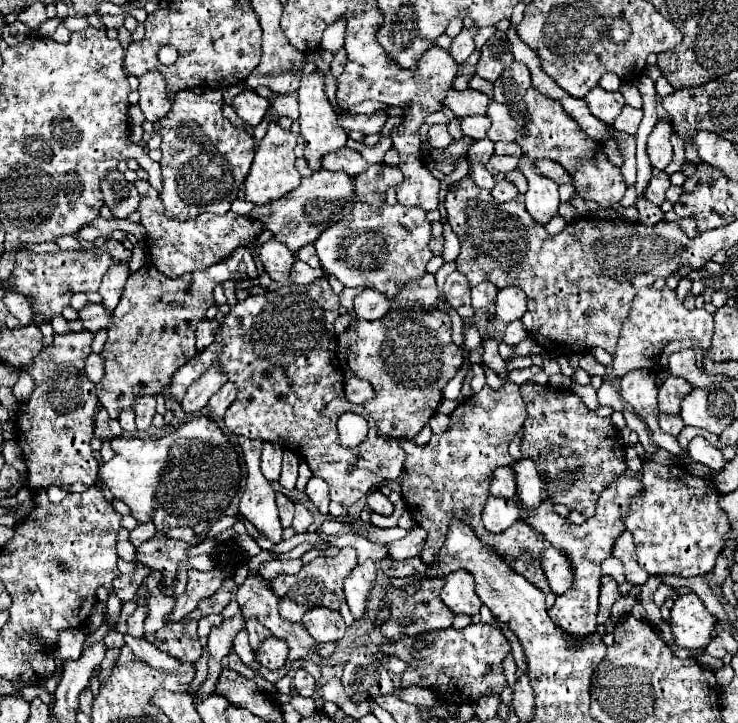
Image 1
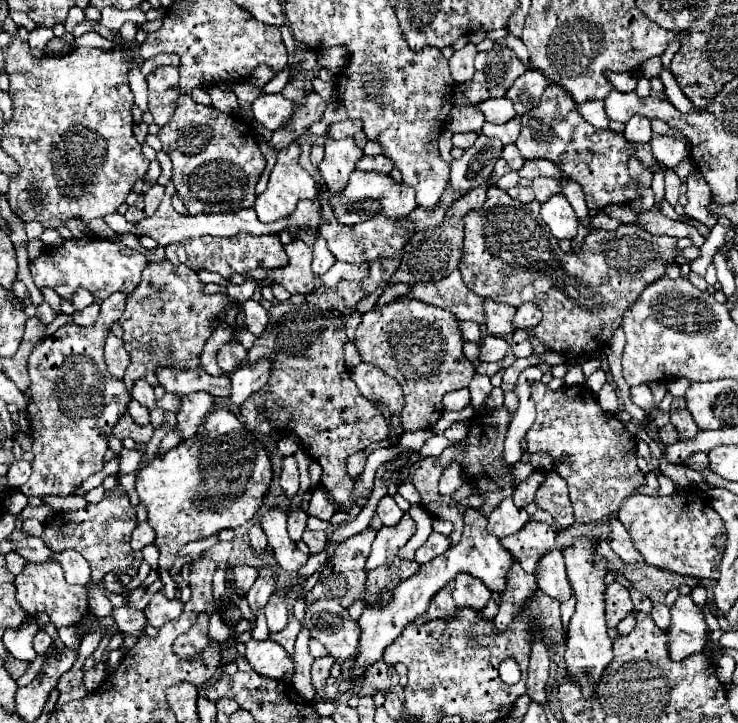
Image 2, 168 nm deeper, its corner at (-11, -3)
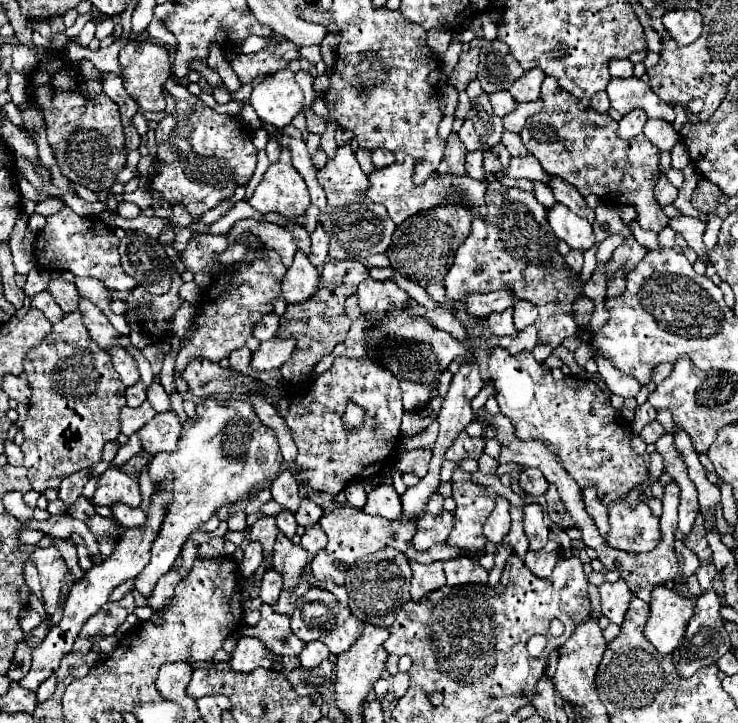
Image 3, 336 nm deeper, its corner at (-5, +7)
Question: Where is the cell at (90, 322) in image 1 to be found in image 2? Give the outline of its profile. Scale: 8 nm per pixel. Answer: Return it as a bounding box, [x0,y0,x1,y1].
[71,304,99,326]

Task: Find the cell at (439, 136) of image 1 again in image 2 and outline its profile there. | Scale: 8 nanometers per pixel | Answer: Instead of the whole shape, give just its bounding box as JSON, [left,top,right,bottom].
[453,132,477,150]

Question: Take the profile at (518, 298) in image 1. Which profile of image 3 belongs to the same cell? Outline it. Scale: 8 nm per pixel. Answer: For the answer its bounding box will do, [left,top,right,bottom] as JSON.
[513,300,537,330]

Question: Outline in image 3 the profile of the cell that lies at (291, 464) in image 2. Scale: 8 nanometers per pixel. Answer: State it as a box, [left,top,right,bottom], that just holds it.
[271,468,299,512]

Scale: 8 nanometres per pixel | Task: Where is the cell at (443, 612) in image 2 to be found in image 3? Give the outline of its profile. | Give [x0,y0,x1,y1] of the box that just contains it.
[411,562,445,602]

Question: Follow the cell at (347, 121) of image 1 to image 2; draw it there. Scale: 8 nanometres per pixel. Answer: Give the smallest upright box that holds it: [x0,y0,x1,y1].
[327,120,363,140]

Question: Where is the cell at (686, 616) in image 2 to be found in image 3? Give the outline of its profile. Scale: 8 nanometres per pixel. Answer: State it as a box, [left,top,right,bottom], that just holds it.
[645,586,693,654]

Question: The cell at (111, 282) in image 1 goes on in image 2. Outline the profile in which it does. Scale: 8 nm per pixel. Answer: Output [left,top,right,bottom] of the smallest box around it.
[21,292,131,496]

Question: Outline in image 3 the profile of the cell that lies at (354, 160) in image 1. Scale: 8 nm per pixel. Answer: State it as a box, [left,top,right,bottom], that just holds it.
[371,148,395,168]

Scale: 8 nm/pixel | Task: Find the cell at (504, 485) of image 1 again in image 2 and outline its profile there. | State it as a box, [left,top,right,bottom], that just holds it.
[513,472,545,506]

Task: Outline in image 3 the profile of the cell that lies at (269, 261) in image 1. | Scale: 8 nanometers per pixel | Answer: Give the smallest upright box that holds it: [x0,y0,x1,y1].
[281,250,319,302]

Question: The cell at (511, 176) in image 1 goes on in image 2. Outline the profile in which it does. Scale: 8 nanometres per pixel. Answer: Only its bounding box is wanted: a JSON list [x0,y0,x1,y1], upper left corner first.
[533,178,563,204]

